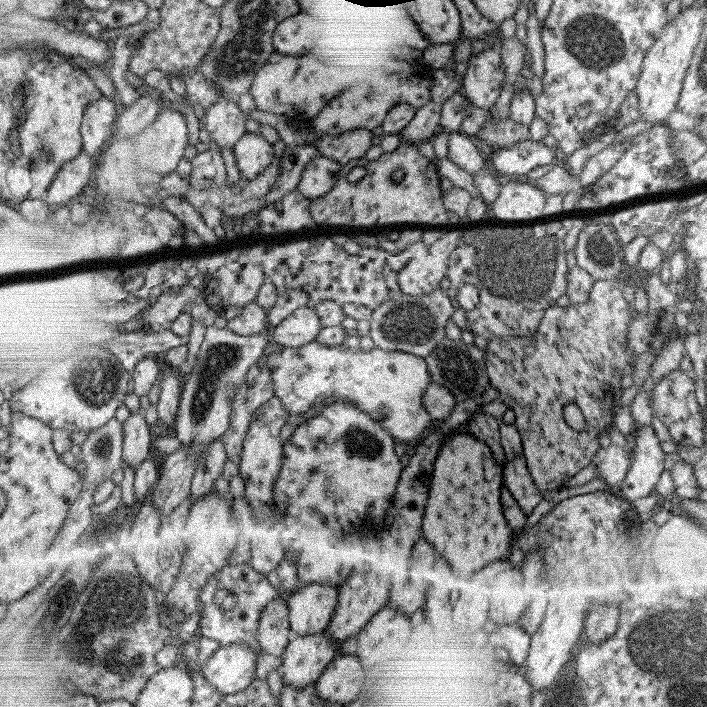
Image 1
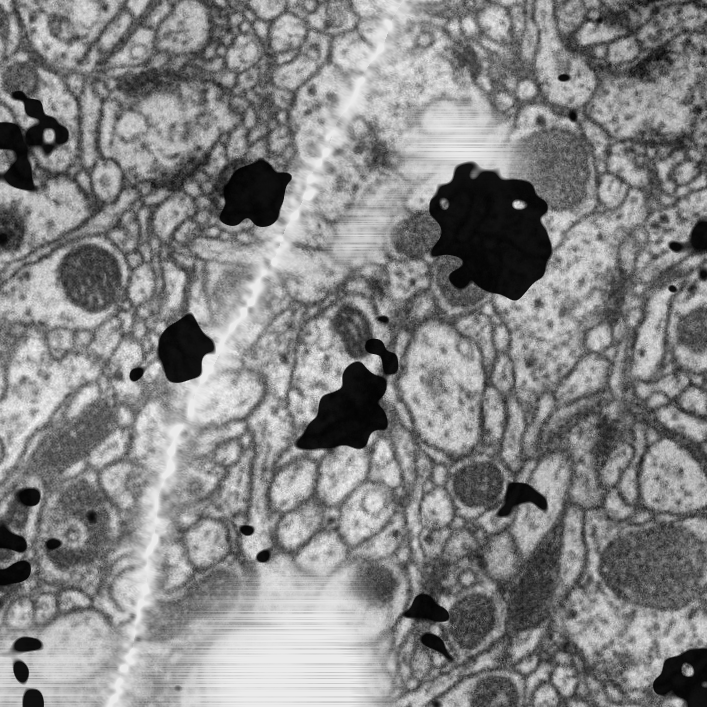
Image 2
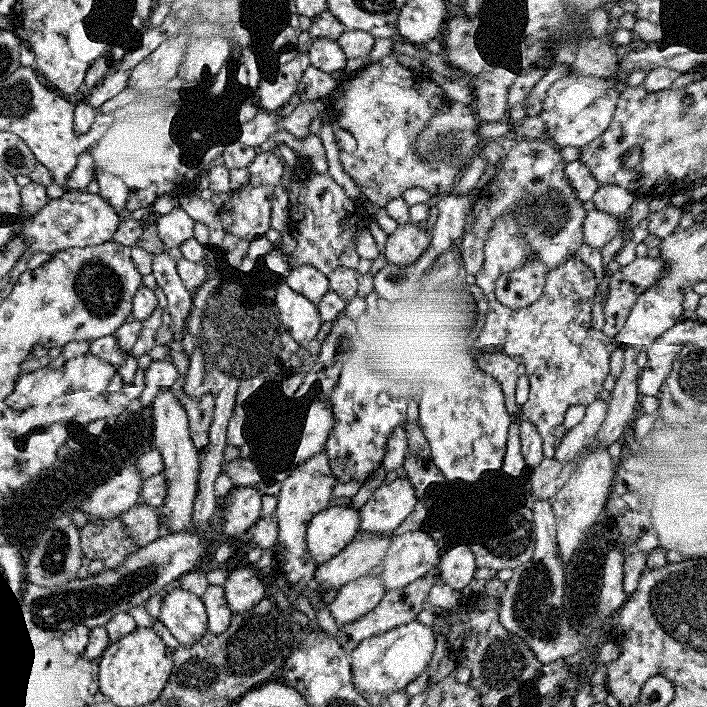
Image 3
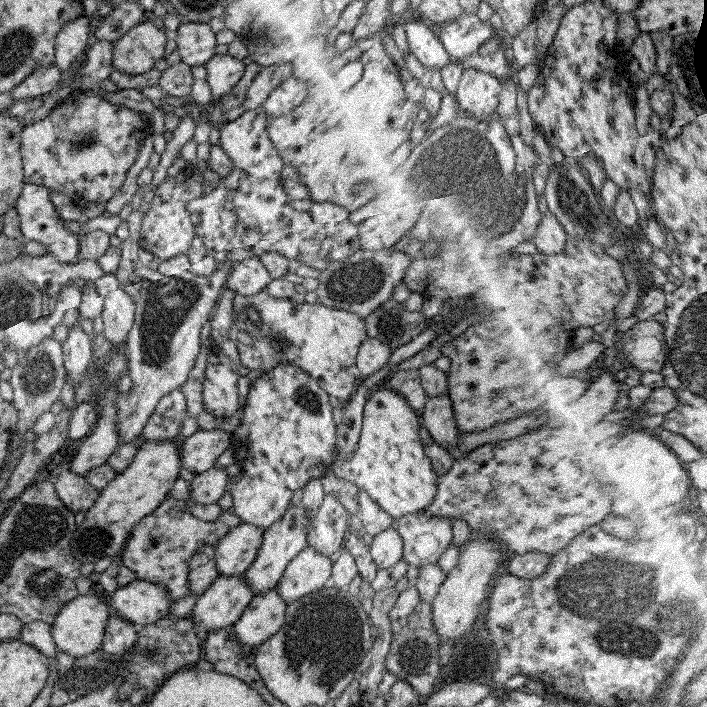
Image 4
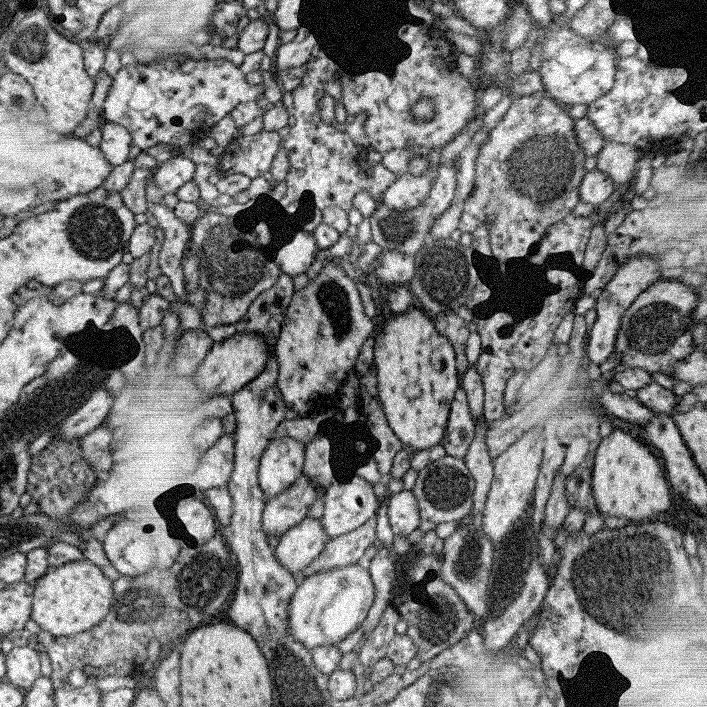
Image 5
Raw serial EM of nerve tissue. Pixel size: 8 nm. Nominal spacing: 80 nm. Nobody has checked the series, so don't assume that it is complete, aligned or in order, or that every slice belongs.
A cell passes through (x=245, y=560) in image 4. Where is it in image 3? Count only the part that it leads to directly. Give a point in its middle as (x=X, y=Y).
(x=331, y=529)

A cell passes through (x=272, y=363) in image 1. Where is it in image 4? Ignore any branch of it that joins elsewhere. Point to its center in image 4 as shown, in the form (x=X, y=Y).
(x=322, y=343)

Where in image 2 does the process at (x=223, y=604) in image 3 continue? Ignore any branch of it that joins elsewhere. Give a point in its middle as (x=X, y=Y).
(x=178, y=570)

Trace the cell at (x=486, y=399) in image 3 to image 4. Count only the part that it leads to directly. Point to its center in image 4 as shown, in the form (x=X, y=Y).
(x=388, y=463)

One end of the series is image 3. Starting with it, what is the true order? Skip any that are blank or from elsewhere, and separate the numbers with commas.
3, 5, 2, 1, 4

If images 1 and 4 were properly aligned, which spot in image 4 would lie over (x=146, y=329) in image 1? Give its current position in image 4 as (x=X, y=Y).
(x=74, y=255)

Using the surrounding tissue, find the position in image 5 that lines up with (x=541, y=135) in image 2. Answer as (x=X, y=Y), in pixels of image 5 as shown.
(x=533, y=133)

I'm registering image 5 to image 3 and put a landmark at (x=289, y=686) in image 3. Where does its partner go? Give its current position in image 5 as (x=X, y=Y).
(x=240, y=628)

